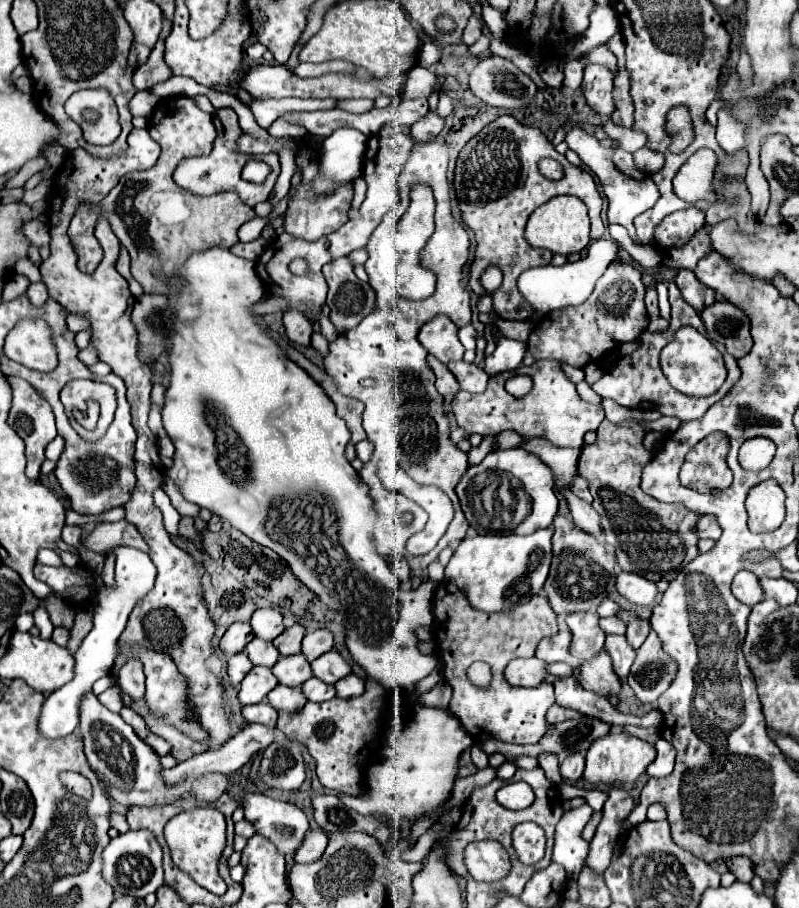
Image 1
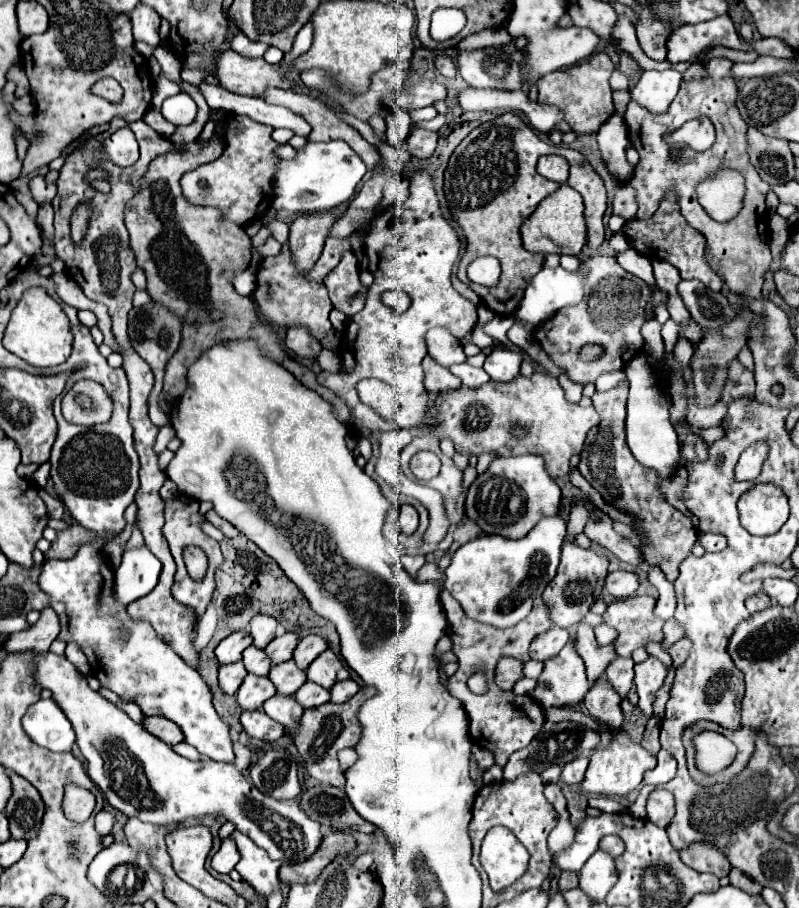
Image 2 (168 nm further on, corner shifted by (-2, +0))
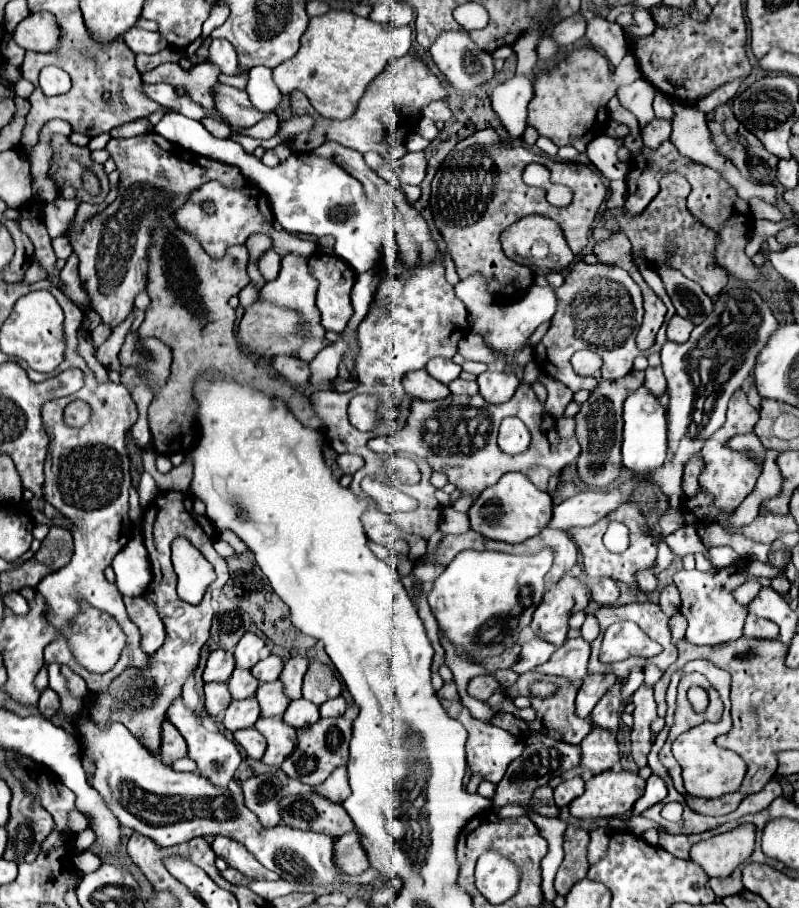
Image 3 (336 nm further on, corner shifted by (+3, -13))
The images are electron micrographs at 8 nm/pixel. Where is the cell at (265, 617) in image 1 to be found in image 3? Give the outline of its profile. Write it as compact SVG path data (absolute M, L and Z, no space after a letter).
M245 633L233 651L235 667L251 669L259 661L259 651L263 647L265 647L265 641L261 637L257 637L253 633Z

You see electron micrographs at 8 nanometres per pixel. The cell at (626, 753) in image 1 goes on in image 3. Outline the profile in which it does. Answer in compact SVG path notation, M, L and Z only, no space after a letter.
M629 771L599 773L585 783L585 793L569 805L569 811L579 819L623 815L643 795L643 785L645 781Z

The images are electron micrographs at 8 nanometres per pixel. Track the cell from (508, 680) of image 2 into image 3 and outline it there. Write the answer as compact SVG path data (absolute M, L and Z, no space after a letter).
M481 675L481 677L473 677L467 685L467 693L479 701L487 701L493 691L499 687L499 683L495 681L495 677L491 675Z

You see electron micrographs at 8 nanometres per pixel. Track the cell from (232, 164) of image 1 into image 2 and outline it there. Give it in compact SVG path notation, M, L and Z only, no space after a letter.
M248 116L228 118L228 128L224 132L224 154L212 164L204 164L182 176L180 186L186 200L200 206L228 210L228 220L236 222L238 226L252 222L260 214L260 202L264 214L274 200L274 176L278 172L280 162L276 154L276 148L280 148L280 144L274 142L270 134L270 126L254 122Z

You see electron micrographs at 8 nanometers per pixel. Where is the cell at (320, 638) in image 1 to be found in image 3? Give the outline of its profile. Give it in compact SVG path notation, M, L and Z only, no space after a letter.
M291 657L279 675L279 681L283 683L283 693L287 699L299 699L301 697L301 685L303 685L303 675L309 667L309 661L305 657Z

